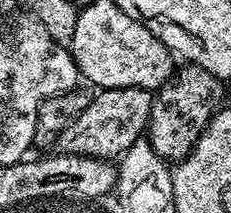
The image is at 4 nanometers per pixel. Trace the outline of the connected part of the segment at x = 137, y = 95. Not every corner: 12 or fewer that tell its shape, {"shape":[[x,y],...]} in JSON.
{"shape":[[102,89],[59,135],[62,154],[120,158],[142,140],[154,94]]}

